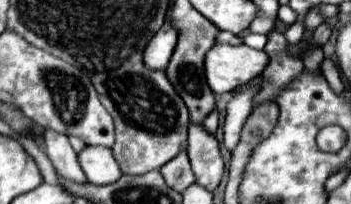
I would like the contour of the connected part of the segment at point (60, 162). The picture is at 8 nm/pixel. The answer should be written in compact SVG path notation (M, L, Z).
M45 131L45 153L49 155L53 167L57 173L73 183L89 183L87 177L83 177L83 169L79 169L77 155L65 135L59 135L55 131Z

